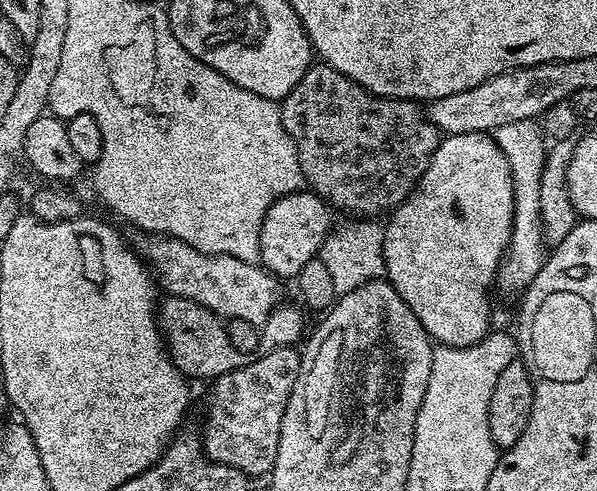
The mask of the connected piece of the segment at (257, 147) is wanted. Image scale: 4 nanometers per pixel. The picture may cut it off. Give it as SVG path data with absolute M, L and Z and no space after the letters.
M159 32L159 36L155 36L155 40L159 40L159 44L155 44L155 52L159 52L159 80L155 80L155 88L107 88L107 80L99 80L99 72L95 72L95 76L91 76L91 72L87 72L87 76L75 76L75 64L71 64L71 68L59 68L57 70L57 78L53 78L53 90L49 90L49 108L55 114L74 114L76 112L88 112L93 114L93 118L97 118L97 126L101 126L101 134L103 135L103 149L101 150L101 158L93 165L95 172L95 192L120 216L123 220L128 220L131 224L139 227L138 231L143 234L158 234L161 236L172 236L189 246L196 248L199 252L207 252L210 256L232 256L233 258L241 258L249 264L254 264L259 260L259 239L261 238L261 222L265 218L265 214L269 210L269 206L273 202L277 202L282 196L288 196L294 192L300 191L304 187L303 171L301 170L301 162L297 158L297 150L295 149L295 141L289 138L289 134L285 130L285 126L281 122L281 107L276 101L269 98L261 98L261 94L253 94L249 90L241 90L241 86L237 86L233 82L229 82L229 78L225 78L217 70L213 70L209 66L205 66L205 62L201 62L197 58L193 58L189 54L189 50L185 50L185 46L181 46L181 42L177 42L175 36L163 36L163 32Z

